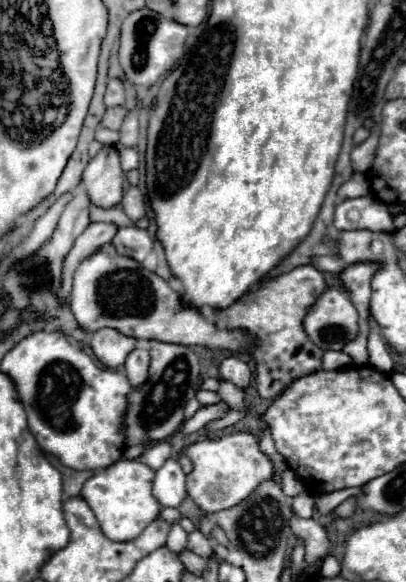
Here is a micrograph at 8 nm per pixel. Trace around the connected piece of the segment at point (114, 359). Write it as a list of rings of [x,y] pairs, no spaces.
[[[104,328],[104,330],[96,330],[92,334],[90,346],[92,346],[96,358],[104,366],[116,368],[116,366],[124,364],[128,354],[136,348],[136,338],[128,338],[128,336],[120,334],[118,330]]]

